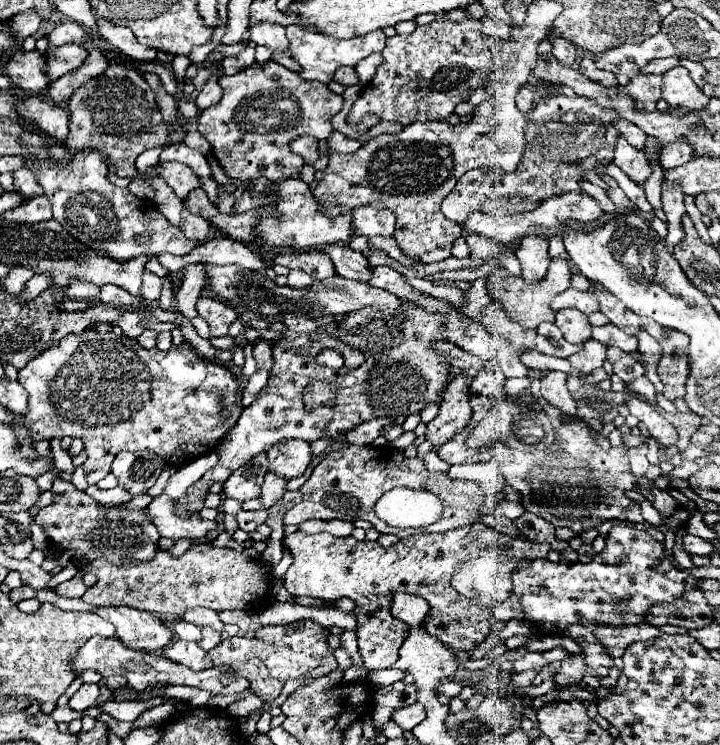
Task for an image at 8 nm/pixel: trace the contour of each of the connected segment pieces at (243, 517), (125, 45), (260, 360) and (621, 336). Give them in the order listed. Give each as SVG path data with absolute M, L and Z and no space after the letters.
M258 509L258 511L240 511L240 513L236 515L236 521L238 521L238 527L240 527L242 531L252 533L252 531L256 531L258 525L264 523L266 515L268 515L266 509Z
M92 9L94 17L96 17L96 25L98 25L98 35L110 43L116 51L120 51L122 55L130 57L132 61L138 61L138 63L146 63L146 61L154 61L156 57L156 49L148 49L144 45L140 45L136 39L134 39L134 33L128 31L126 27L120 27L120 25L114 25L102 17L96 15L96 11Z
M262 339L258 345L254 345L254 359L256 359L258 369L266 369L266 371L270 371L270 369L272 369L274 359L272 359L272 351L270 351L268 341L264 341L264 339Z
M604 325L604 327L592 327L592 339L604 343L604 345L614 345L626 353L636 353L638 351L638 339L620 331L614 325Z

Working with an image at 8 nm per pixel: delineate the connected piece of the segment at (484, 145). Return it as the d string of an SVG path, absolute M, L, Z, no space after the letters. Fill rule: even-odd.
M502 89L502 113L498 111L496 105L480 105L476 107L476 113L468 123L460 125L450 125L442 121L432 121L432 123L412 123L406 125L400 133L396 135L378 135L370 139L366 145L362 145L354 153L336 153L330 149L330 163L324 171L324 177L318 181L318 187L314 189L316 199L326 205L348 205L348 207L360 207L360 205L370 205L378 209L390 209L396 213L396 243L398 247L408 253L410 257L420 257L422 263L436 263L446 257L450 257L452 243L462 235L462 227L454 221L448 221L442 211L440 203L444 197L452 191L456 181L474 167L482 169L492 169L500 167L502 171L516 171L516 165L526 149L526 115L516 107L514 103L514 93L504 93Z

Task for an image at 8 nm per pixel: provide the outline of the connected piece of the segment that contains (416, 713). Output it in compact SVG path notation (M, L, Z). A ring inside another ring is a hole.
M412 703L408 707L396 709L392 715L394 723L398 723L402 729L414 729L420 721L424 721L424 717L426 717L426 709L420 703Z

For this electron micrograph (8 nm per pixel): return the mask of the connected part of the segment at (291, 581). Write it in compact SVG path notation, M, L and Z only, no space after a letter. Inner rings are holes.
M472 523L472 525L464 525L446 533L420 533L420 535L410 535L406 539L400 539L396 545L392 547L382 547L376 541L365 540L365 530L355 528L350 537L334 537L328 533L318 533L318 535L306 535L300 531L288 533L284 537L284 547L292 553L294 563L290 565L290 569L284 575L284 587L296 597L296 595L308 595L308 597L316 597L316 599L324 599L324 601L338 601L340 597L350 597L356 603L356 621L358 621L358 647L364 659L364 667L368 671L378 671L378 669L388 669L396 663L398 659L398 649L404 643L406 635L408 635L408 623L402 623L400 619L396 619L390 611L390 601L392 601L392 593L394 591L402 591L408 595L416 595L416 597L424 597L430 603L430 617L428 621L422 623L422 629L428 631L430 635L438 637L444 645L456 649L456 651L468 651L472 647L476 647L478 643L484 641L484 637L490 633L492 627L492 613L496 609L494 603L482 603L478 597L468 599L464 595L460 595L452 585L450 579L456 571L456 567L464 561L474 561L478 559L480 563L488 557L492 557L494 563L494 555L504 553L504 565L506 565L506 549L514 549L508 547L508 537L500 535L496 529L482 525L482 523Z

